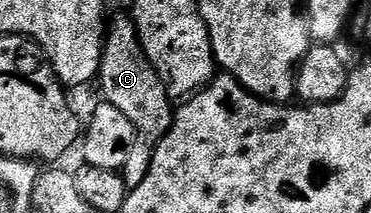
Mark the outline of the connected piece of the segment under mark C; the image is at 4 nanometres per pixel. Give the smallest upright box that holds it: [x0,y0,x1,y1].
[97,16,173,190]

